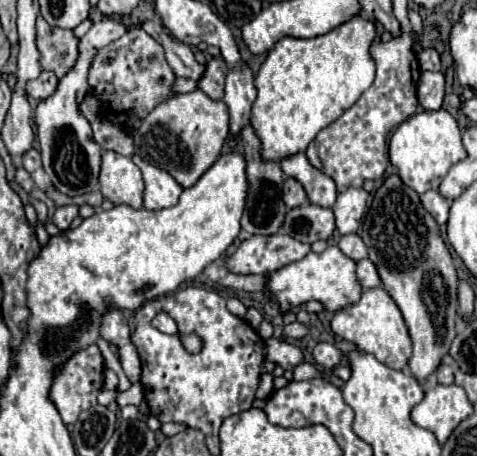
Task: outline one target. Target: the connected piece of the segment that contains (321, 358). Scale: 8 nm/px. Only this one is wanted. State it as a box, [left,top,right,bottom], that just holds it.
[313,343,341,369]

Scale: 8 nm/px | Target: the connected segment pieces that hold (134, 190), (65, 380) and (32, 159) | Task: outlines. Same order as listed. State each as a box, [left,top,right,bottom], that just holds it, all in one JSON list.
[[99,151,143,209],[51,345,103,425],[21,147,41,173]]

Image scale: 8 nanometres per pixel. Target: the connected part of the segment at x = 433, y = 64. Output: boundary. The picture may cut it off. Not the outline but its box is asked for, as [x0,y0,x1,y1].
[417,49,441,71]

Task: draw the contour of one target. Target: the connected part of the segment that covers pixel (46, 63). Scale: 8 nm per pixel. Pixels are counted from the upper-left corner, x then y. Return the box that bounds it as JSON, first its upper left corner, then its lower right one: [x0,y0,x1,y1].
[37,17,79,77]

